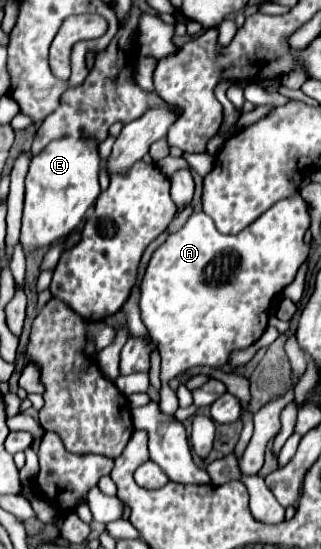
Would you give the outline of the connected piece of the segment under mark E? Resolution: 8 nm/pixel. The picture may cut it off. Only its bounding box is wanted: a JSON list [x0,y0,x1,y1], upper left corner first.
[21,138,101,254]

